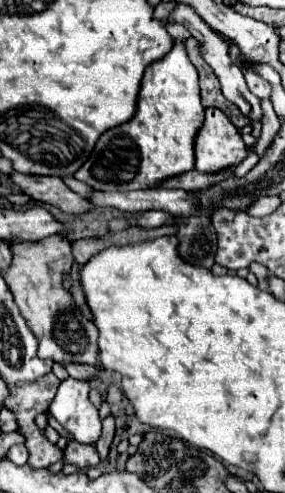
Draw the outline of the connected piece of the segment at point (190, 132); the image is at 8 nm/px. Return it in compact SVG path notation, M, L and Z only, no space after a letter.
M175 41L171 51L165 57L153 61L145 69L139 97L137 97L135 115L127 123L117 125L99 137L93 153L83 163L83 167L75 173L75 179L85 181L87 185L91 185L97 191L133 191L133 189L153 187L155 183L159 183L167 177L193 169L195 167L193 139L195 139L195 133L199 131L199 125L203 125L203 111L205 111L205 107L201 105L201 97L199 97L197 69L189 61L183 41Z

